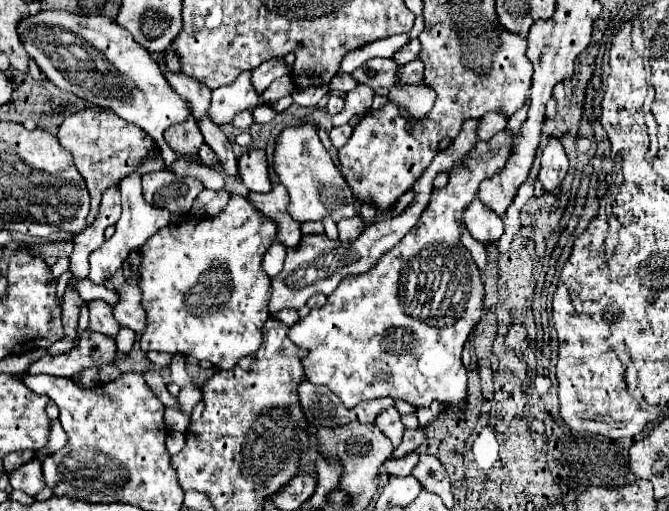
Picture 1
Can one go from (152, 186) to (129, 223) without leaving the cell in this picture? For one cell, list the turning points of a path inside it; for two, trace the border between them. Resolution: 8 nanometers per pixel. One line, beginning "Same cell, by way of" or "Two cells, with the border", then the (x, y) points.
Two cells, with the border (164, 170), (150, 172), (146, 176), (142, 176), (141, 185), (145, 201), (149, 205), (154, 205), (156, 208), (165, 208), (169, 212)

